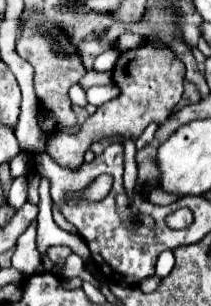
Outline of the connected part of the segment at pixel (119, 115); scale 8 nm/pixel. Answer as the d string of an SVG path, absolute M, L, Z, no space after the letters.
M151 36L141 48L119 56L119 60L113 68L113 82L119 86L121 94L115 100L99 106L97 112L85 120L85 124L81 126L81 130L77 134L55 132L53 136L47 138L45 152L57 164L61 164L63 168L69 168L69 170L79 168L83 164L83 154L89 150L89 146L95 140L109 138L109 136L121 136L123 140L137 140L151 122L163 124L167 120L167 116L173 112L175 104L181 100L185 66L171 48L157 50L157 48L153 48L151 40L155 40L155 36Z

